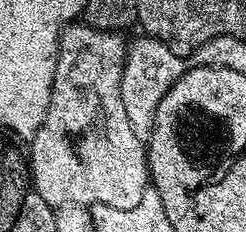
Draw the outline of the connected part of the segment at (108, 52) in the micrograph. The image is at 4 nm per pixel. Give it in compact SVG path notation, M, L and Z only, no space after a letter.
M71 22L63 28L62 36L58 40L56 74L52 82L52 94L48 102L46 117L42 125L34 131L34 135L29 141L29 144L31 143L30 148L28 144L28 159L30 161L30 174L34 178L34 189L40 194L40 198L44 198L44 202L48 202L50 207L55 210L61 210L67 206L91 206L90 204L103 204L106 210L116 212L132 210L132 206L136 206L136 202L140 202L140 198L148 186L150 167L146 164L146 144L136 134L136 130L132 130L132 126L128 122L128 114L124 114L124 102L120 98L120 78L124 70L128 44L125 39L122 41L118 36L121 35L114 30L96 28L85 22Z

